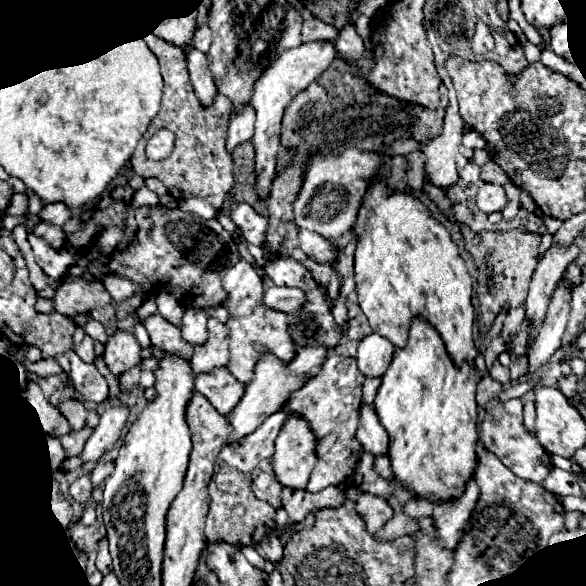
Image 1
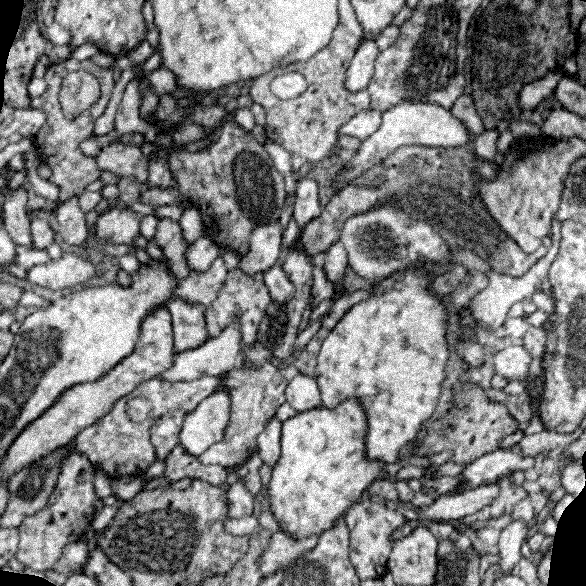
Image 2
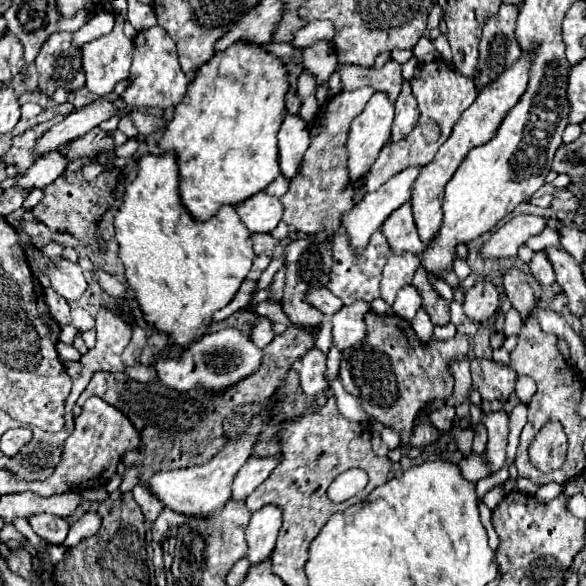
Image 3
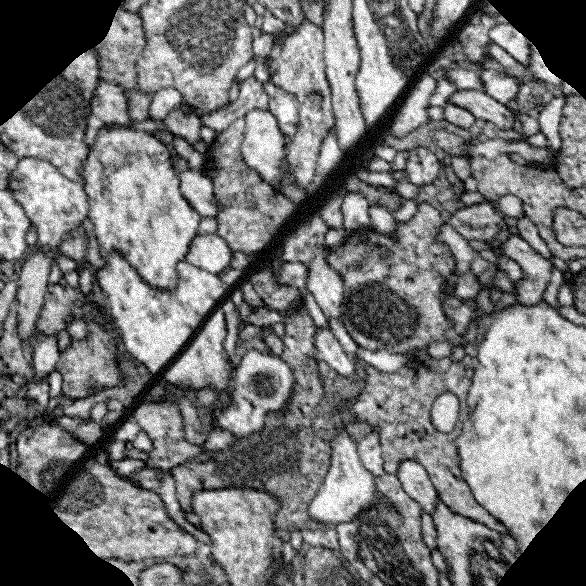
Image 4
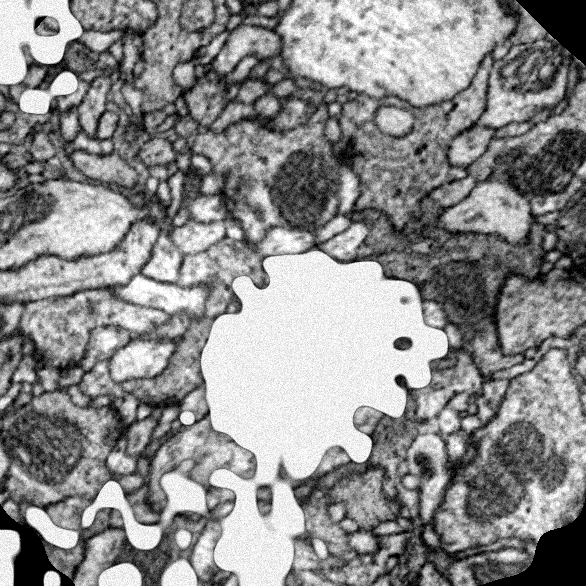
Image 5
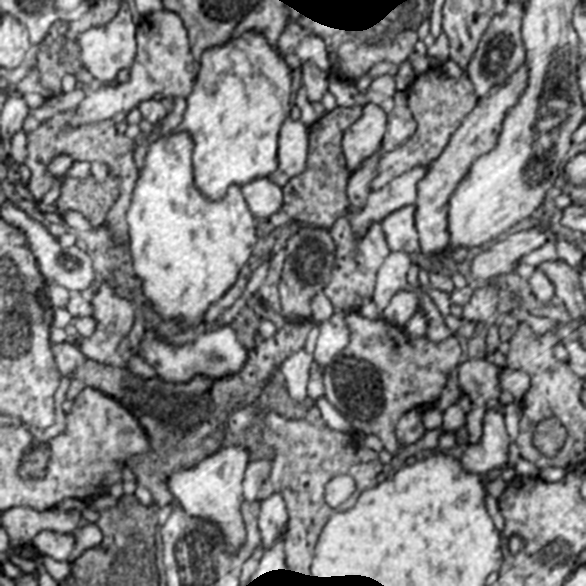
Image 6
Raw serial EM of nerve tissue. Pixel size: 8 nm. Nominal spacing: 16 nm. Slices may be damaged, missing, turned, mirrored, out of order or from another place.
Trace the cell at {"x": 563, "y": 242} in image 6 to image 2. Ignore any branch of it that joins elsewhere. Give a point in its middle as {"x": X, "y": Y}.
{"x": 1, "y": 247}

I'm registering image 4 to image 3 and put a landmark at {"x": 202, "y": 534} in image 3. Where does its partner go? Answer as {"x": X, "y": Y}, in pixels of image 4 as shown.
{"x": 379, "y": 518}

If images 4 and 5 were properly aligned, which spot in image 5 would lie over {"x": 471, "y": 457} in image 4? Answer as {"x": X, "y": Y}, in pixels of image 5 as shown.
{"x": 431, "y": 91}

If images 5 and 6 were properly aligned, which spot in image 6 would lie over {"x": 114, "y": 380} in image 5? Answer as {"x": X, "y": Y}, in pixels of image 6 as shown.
{"x": 369, "y": 104}

